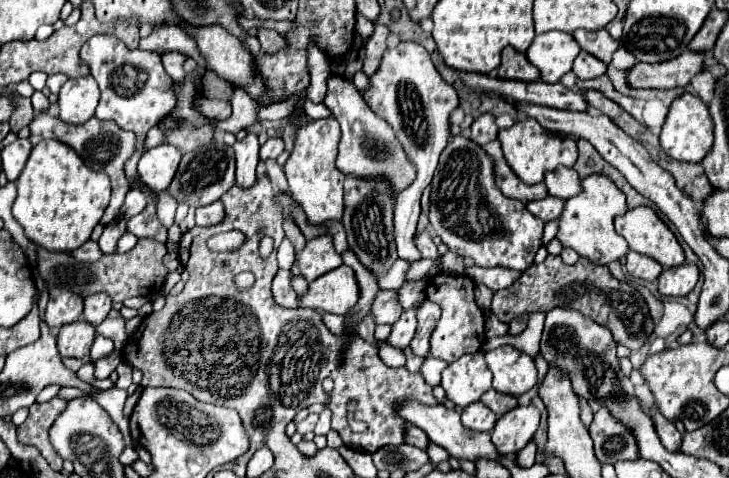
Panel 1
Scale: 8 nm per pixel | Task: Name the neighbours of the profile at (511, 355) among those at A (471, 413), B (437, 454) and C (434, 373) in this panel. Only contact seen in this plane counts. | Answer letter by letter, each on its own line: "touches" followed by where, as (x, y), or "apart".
A: apart
B: apart
C: apart

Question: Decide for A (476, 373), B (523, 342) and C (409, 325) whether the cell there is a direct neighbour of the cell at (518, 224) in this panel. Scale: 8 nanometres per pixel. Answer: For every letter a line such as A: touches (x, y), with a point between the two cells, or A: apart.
A: apart
B: apart
C: apart

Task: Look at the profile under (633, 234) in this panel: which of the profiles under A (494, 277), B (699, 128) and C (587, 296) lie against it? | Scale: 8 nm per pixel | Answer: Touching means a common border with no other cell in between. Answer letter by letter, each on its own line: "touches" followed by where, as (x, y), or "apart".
A: apart
B: apart
C: apart

